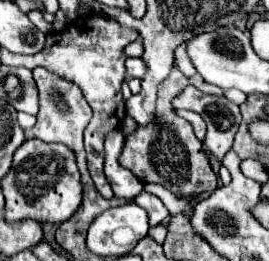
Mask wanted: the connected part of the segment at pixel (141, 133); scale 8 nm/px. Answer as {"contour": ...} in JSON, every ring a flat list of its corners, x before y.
{"contour":[[174,65,170,75,158,85,158,101,156,115,146,127,138,125,138,131,126,137,126,143,120,153,120,163,128,171,132,171,142,183,160,183,176,195,192,195,192,193,210,193,216,189,216,173,210,167,208,155,202,149,202,143,196,139,192,127,180,127,180,117,174,113,172,99,186,87,192,85,194,79,180,73]]}

